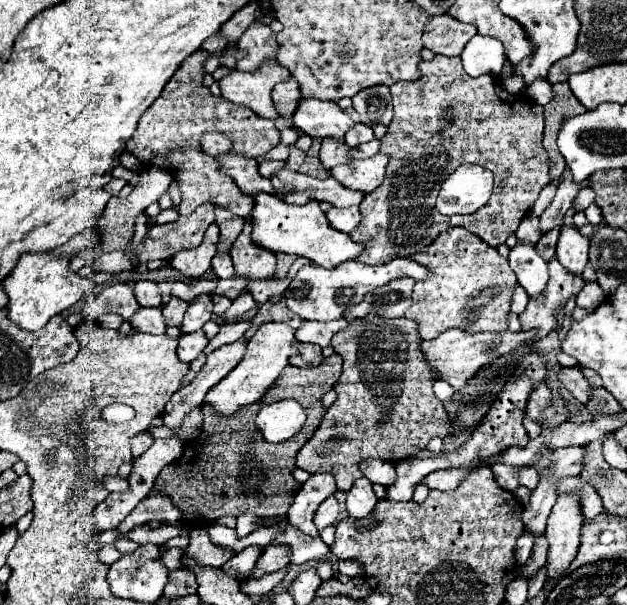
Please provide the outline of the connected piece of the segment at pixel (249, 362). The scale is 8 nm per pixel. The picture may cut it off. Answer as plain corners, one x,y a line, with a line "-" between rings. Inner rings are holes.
274,321
262,323
246,347
246,355
242,359
242,365
234,367
234,371
230,371
230,375
226,375
226,379
216,383
210,389
210,393
206,395
202,405
214,407
214,411
220,417
224,417
224,415
234,415
238,409
242,409
246,405
262,403
264,393
274,385
274,381
280,377
282,369
288,365
288,357
298,353
292,347
294,341
296,341
294,329
288,327
286,323
274,323

